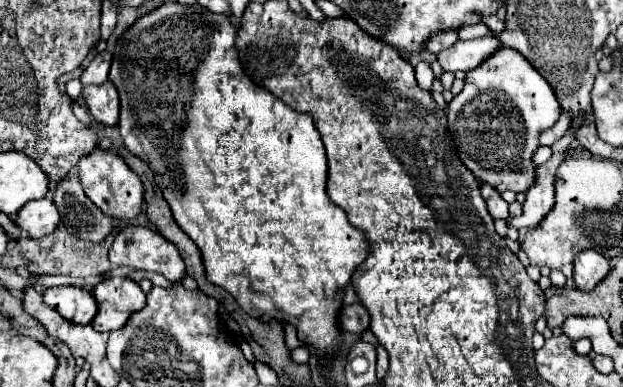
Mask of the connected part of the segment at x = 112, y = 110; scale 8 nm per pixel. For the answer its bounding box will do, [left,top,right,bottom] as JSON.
[83,82,119,126]

